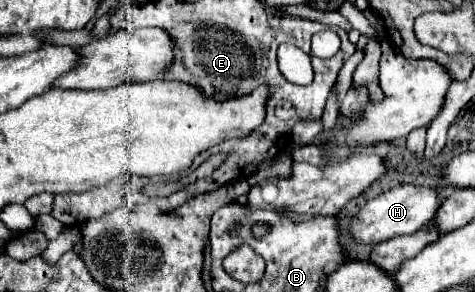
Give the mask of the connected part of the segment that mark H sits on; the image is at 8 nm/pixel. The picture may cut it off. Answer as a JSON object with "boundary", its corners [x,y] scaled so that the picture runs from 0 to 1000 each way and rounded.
{"boundary":[[[834,637],[783,685],[775,685],[775,699],[745,740],[737,788],[749,815],[749,829],[762,836],[796,836],[808,822],[821,822],[829,808],[846,808],[846,801],[872,801],[884,781],[901,774],[922,712],[931,705],[926,664],[918,644],[893,644],[893,637]]]}

